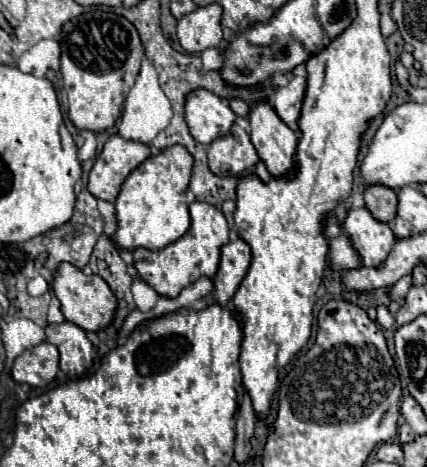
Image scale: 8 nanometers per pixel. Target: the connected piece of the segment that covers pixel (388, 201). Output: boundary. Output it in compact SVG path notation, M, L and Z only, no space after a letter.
M382 185L366 187L364 199L366 199L366 209L374 215L374 219L378 219L382 223L390 223L396 217L398 199L392 189L382 187Z

